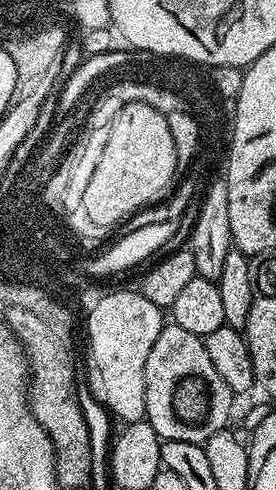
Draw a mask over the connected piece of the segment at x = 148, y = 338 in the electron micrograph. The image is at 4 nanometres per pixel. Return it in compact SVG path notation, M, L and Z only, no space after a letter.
M114 288L109 301L101 301L97 305L97 313L93 313L93 373L89 384L92 400L102 405L113 417L123 419L128 423L145 420L145 368L147 355L151 355L151 347L155 347L155 339L159 339L159 331L163 328L163 310L151 299L147 299L140 291L133 293L129 289Z

